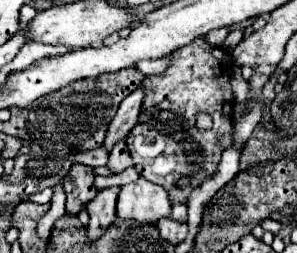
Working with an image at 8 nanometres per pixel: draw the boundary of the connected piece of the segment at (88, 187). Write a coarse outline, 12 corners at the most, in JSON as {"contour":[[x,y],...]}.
{"contour":[[74,164],[62,186],[66,212],[78,214],[96,196],[92,166]]}

